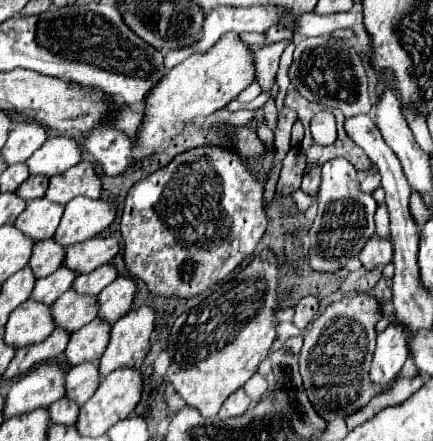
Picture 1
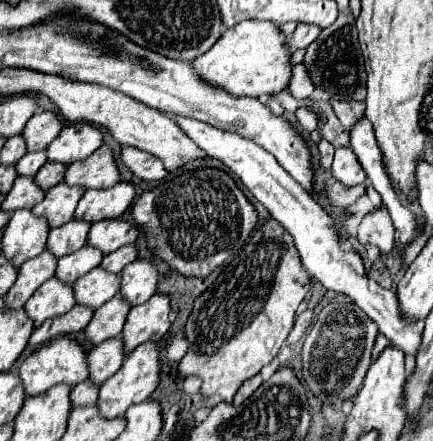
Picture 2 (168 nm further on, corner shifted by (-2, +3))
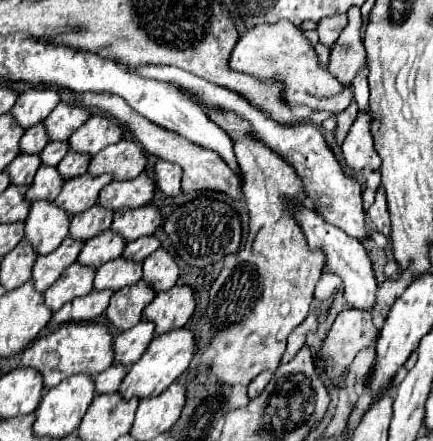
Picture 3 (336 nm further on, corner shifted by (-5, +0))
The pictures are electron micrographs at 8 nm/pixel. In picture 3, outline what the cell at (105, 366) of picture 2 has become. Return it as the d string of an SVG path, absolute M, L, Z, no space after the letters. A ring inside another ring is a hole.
M141 320L135 328L119 334L113 342L113 364L131 368L153 340L153 324Z

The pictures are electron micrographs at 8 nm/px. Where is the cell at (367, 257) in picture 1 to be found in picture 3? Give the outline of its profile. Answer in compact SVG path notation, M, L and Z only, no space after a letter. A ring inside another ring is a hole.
M383 188L377 190L375 204L367 210L367 216L371 218L371 224L375 226L375 230L379 230L383 236L389 238L389 234L391 234L391 214L387 212L387 198L385 198Z

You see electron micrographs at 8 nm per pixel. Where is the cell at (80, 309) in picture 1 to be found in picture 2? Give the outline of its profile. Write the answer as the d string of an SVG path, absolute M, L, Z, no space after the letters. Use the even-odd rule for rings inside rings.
M102 267L92 269L74 283L76 301L98 309L120 291L120 273L108 273Z

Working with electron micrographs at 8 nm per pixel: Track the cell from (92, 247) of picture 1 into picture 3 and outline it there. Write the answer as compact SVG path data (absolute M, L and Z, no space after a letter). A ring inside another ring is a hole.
M141 206L141 208L121 208L113 214L113 224L111 230L121 234L125 242L133 242L141 236L151 236L159 224L161 224L163 216L157 212L155 206Z

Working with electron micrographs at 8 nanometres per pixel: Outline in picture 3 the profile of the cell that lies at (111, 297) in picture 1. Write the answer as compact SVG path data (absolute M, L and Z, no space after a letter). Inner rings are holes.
M159 248L143 260L143 280L151 284L157 292L165 292L175 286L179 278L179 268L167 250Z

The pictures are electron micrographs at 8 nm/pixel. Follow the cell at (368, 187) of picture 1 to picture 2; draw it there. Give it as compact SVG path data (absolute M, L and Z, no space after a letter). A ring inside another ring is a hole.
M328 179L326 183L326 193L328 199L336 209L348 209L350 205L356 203L356 199L366 191L366 185L356 185L356 187L344 187L336 179Z

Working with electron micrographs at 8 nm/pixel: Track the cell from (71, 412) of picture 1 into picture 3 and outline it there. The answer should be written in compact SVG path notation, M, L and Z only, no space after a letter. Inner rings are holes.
M111 366L105 372L101 372L99 376L95 376L93 384L95 384L97 394L111 394L111 392L115 392L119 388L119 384L121 384L125 374L127 374L127 370L123 366Z

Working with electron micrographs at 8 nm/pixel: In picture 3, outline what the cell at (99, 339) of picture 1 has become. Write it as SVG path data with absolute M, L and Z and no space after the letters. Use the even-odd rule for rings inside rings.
M143 280L137 284L123 288L111 296L109 308L105 310L105 318L115 332L131 330L141 320L143 308L155 298L155 290L149 288Z

